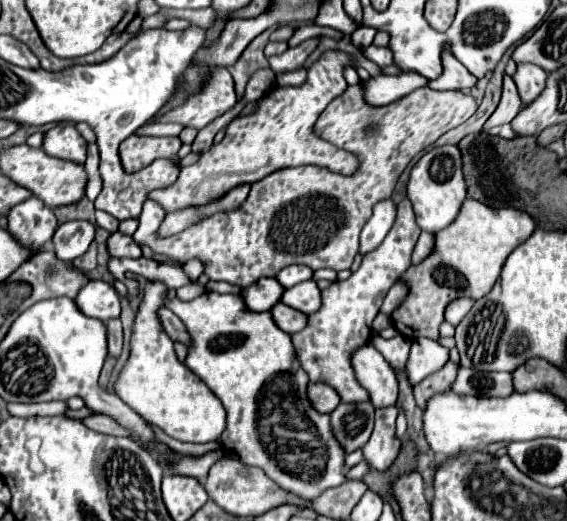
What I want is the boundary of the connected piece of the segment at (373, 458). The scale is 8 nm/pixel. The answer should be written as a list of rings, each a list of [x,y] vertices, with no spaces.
[[[396,406],[376,410],[374,432],[366,442],[366,446],[362,448],[366,462],[374,470],[382,470],[382,472],[388,470],[400,454],[402,442],[396,438],[396,416],[398,416]]]

